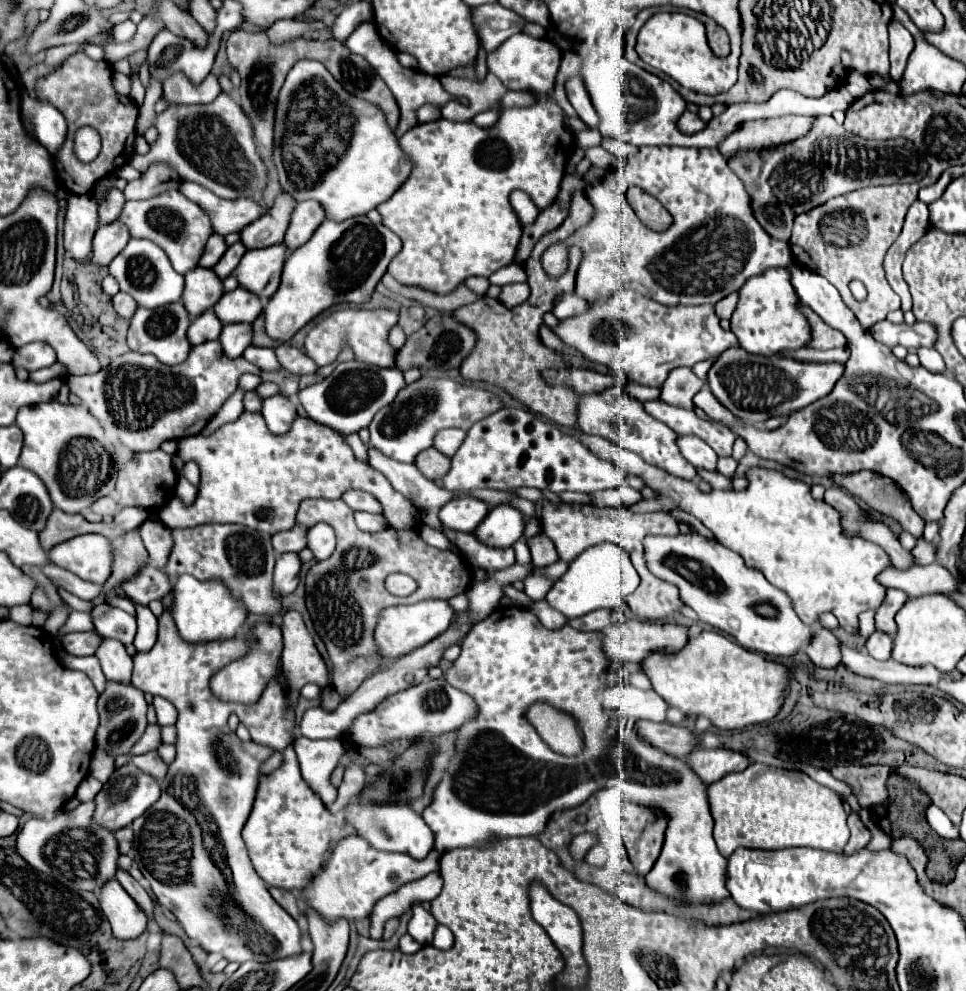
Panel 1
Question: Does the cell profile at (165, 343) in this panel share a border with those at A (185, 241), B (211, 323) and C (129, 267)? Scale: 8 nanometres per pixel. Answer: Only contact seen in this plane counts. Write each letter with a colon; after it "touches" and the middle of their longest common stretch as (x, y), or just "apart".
A: apart
B: touches (186, 333)
C: touches (160, 305)

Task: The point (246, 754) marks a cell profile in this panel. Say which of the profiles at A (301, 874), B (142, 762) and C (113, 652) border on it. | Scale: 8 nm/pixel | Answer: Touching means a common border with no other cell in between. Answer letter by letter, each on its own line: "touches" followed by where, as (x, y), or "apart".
A: touches (245, 842)
B: touches (166, 773)
C: touches (132, 669)

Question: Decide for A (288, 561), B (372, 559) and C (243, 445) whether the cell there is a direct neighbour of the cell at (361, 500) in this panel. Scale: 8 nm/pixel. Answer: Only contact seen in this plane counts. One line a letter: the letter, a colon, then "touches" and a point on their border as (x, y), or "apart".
A: apart
B: touches (347, 504)
C: touches (367, 493)

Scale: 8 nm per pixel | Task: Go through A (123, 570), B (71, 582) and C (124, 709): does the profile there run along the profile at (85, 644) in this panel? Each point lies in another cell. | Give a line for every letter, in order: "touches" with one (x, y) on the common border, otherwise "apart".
A: apart
B: apart
C: apart

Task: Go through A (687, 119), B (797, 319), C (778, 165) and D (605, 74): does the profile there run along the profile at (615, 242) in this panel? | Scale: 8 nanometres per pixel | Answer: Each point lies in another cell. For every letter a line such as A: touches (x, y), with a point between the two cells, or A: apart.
A: touches (701, 129)
B: touches (762, 273)
C: touches (752, 205)
D: touches (678, 145)

